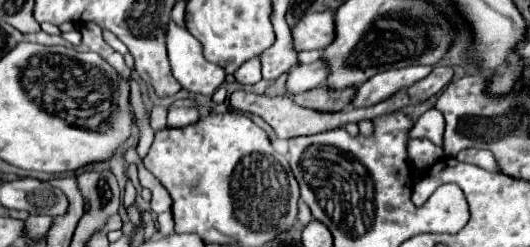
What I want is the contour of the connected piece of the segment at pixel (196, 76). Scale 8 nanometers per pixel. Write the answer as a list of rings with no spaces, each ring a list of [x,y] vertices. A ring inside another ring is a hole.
[[[173,20],[167,30],[167,54],[175,80],[191,94],[211,96],[225,80],[225,70],[205,60],[201,42]]]

